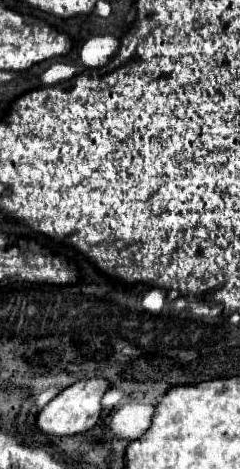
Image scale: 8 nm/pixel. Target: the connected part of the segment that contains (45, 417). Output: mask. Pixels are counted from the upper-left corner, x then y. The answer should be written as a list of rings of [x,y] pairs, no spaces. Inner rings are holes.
[[[92,377],[92,379],[84,379],[74,383],[72,387],[64,389],[58,397],[54,397],[44,411],[40,411],[38,415],[38,427],[46,433],[46,435],[76,435],[76,433],[86,433],[90,431],[102,413],[102,397],[104,393],[110,389],[110,381],[104,377]]]

